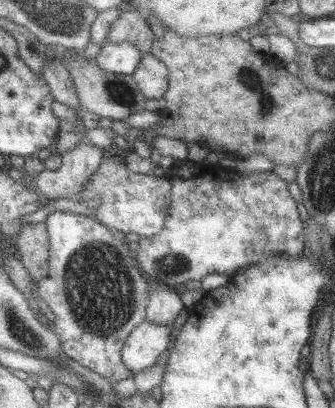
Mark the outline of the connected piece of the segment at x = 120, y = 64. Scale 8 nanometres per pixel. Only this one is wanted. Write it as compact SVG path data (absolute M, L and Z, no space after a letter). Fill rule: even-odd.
M106 41L96 56L104 71L134 75L139 62L146 53L132 43L113 43Z

